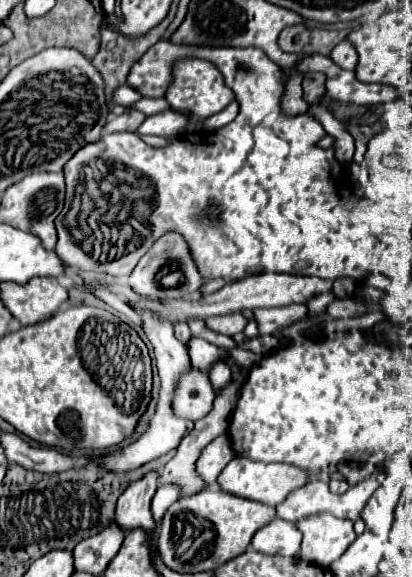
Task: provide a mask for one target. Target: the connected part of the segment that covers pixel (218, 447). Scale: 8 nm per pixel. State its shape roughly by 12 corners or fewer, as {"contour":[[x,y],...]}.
{"contour":[[221,434],[197,460],[207,486],[233,458],[227,434]]}

